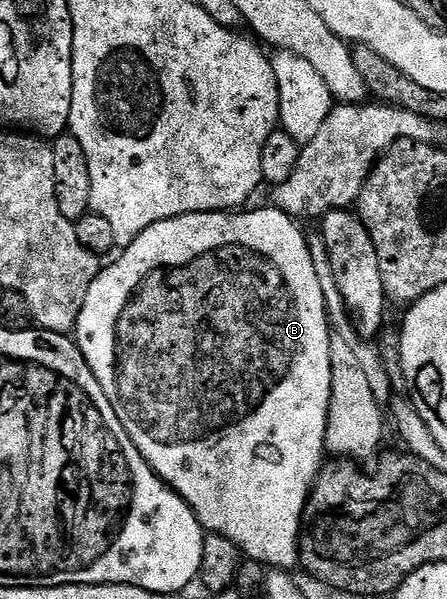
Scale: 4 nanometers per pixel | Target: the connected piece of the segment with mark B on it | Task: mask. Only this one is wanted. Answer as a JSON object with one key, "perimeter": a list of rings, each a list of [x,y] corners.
{"perimeter":[[[268,208],[268,210],[246,210],[244,209],[242,212],[186,214],[185,216],[177,216],[169,220],[161,220],[157,224],[145,228],[145,232],[141,232],[141,236],[137,236],[137,240],[133,240],[133,244],[129,244],[120,253],[123,255],[112,266],[104,265],[100,269],[98,276],[93,280],[93,284],[89,284],[89,296],[85,296],[85,304],[81,308],[81,316],[77,320],[73,331],[73,341],[78,346],[79,351],[85,356],[93,376],[97,376],[97,380],[109,400],[109,404],[113,404],[113,412],[117,416],[117,420],[121,420],[129,440],[133,440],[133,444],[141,452],[143,459],[155,470],[155,475],[162,482],[166,482],[172,490],[176,490],[191,505],[191,509],[194,510],[197,520],[204,531],[220,534],[229,540],[233,540],[233,544],[238,546],[240,551],[250,561],[261,562],[271,568],[290,571],[292,569],[291,565],[296,565],[299,562],[299,532],[303,525],[303,510],[307,506],[307,497],[311,495],[315,477],[325,465],[323,454],[325,455],[325,447],[327,445],[327,413],[329,412],[329,396],[331,395],[329,344],[333,337],[333,331],[327,320],[327,305],[325,304],[325,296],[321,292],[321,280],[317,280],[317,268],[313,268],[313,256],[311,255],[309,238],[306,233],[303,235],[299,231],[300,223],[296,219],[289,217],[285,212],[274,208]]]}

